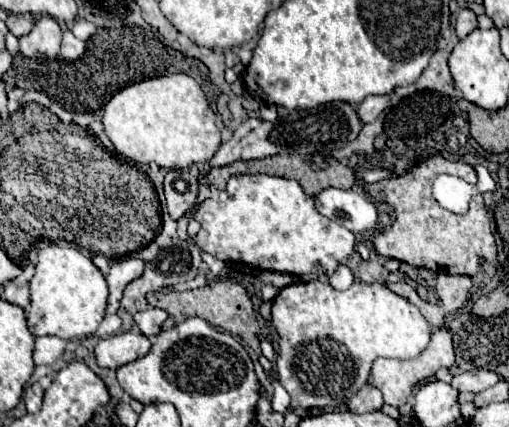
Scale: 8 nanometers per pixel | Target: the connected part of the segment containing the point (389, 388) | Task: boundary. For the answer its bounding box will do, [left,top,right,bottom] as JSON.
[369,329,455,407]

